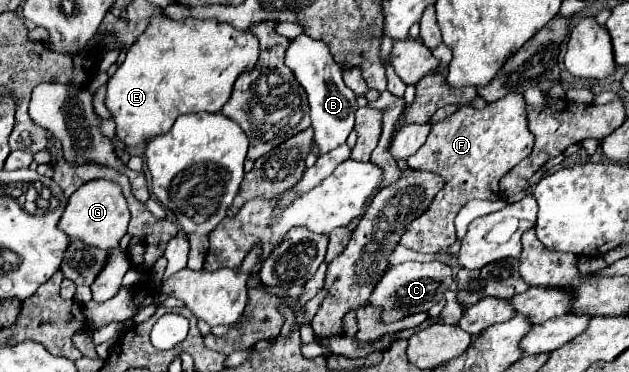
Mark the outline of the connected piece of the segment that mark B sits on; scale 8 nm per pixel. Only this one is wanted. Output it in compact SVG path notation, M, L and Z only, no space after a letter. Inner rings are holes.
M298 35L298 37L290 39L284 63L294 73L296 81L304 87L304 91L308 95L310 117L312 117L312 127L314 127L314 141L316 141L320 153L326 153L326 151L346 143L350 131L354 129L354 115L356 115L358 103L356 103L354 91L344 85L342 71L334 63L330 51L326 51L326 43L310 39L306 35Z

